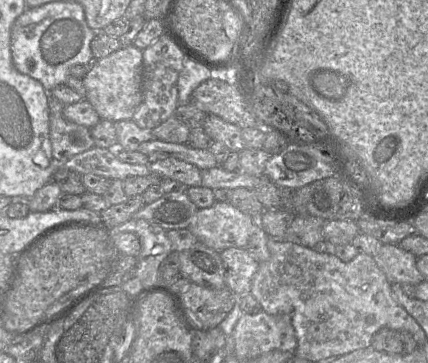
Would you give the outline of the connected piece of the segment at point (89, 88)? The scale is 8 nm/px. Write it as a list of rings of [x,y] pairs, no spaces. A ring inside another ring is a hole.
[[[133,44],[122,46],[108,56],[93,60],[83,78],[85,99],[100,119],[118,122],[131,119],[142,102],[143,50]]]

